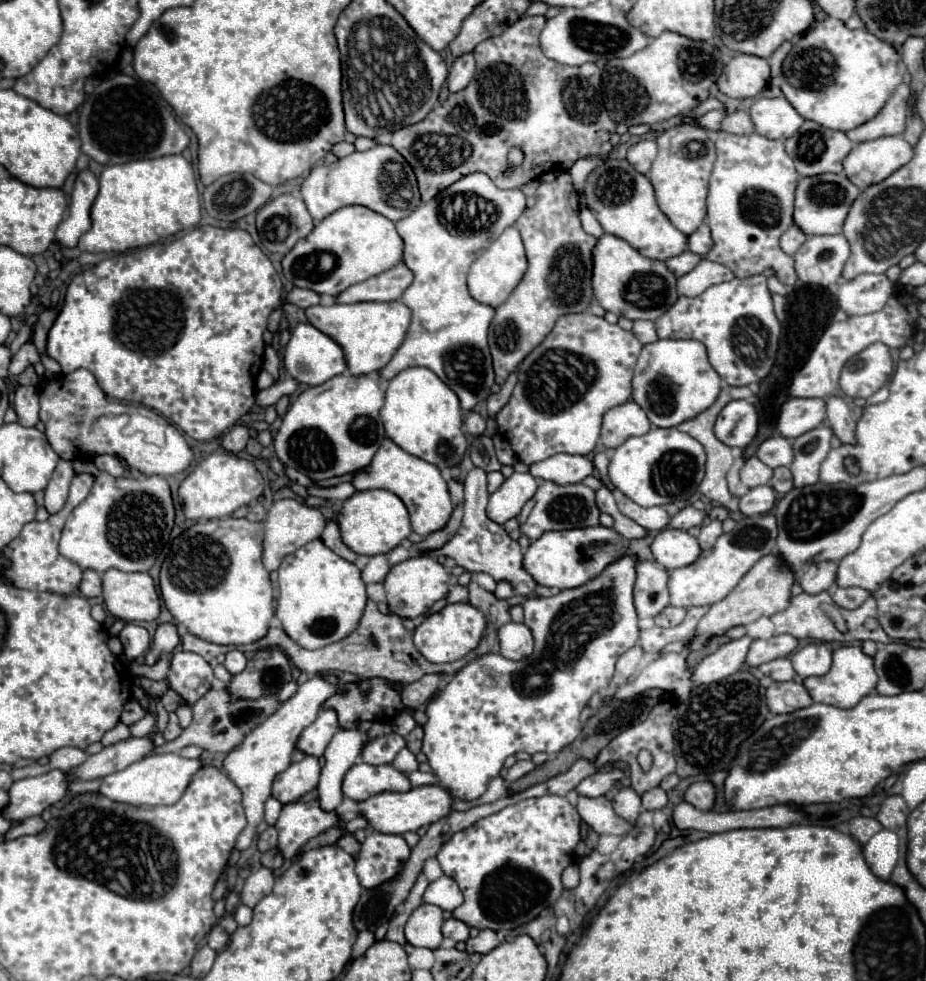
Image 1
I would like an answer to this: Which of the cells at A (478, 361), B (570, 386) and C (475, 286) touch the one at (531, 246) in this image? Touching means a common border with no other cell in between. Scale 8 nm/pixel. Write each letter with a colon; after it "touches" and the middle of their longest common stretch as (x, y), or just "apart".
A: touches (488, 347)
B: touches (547, 334)
C: touches (525, 269)

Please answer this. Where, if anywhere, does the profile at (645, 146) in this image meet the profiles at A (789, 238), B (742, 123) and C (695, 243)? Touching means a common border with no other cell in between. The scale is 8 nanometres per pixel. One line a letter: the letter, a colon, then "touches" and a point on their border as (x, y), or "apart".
A: apart
B: apart
C: apart

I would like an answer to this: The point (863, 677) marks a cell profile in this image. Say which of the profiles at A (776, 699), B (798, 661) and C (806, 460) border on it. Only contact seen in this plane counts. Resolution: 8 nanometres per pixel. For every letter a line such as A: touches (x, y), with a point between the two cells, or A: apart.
A: touches (807, 691)
B: touches (826, 672)
C: apart

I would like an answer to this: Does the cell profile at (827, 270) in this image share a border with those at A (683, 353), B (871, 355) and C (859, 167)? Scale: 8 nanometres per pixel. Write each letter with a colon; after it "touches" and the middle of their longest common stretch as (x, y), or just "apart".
A: apart
B: apart
C: apart

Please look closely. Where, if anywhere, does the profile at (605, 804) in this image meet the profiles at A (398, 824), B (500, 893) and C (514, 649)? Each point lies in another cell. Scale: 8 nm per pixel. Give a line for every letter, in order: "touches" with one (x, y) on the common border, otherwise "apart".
A: apart
B: touches (577, 812)
C: apart

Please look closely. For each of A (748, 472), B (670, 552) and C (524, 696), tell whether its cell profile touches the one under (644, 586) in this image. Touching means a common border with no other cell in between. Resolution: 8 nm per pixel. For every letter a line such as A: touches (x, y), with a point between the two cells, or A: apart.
A: apart
B: touches (659, 564)
C: touches (633, 586)

